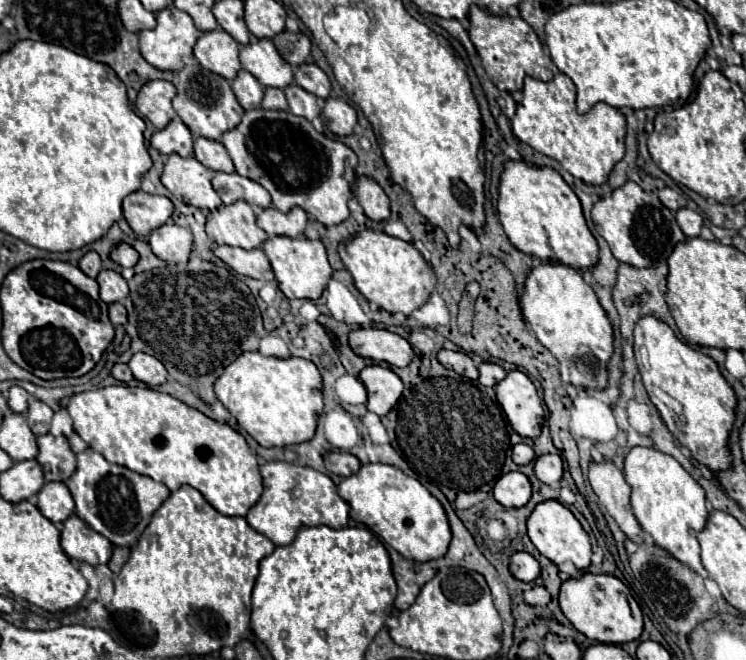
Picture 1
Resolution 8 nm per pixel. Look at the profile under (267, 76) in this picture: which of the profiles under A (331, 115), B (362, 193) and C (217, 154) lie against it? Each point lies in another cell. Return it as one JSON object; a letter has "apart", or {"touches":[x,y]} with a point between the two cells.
{"A":"apart","B":"apart","C":"apart"}

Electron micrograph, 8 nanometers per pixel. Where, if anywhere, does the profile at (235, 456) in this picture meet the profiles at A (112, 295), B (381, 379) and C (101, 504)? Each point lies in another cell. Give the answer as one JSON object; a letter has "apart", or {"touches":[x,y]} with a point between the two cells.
{"A":"apart","B":"apart","C":{"touches":[130,469]}}

